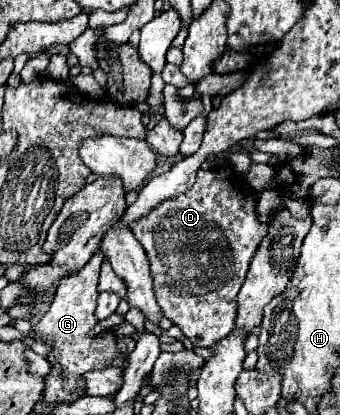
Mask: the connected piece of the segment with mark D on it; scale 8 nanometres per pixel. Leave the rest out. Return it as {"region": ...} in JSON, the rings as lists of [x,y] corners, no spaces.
{"region":[[[216,165],[208,171],[200,169],[194,187],[186,195],[160,203],[150,215],[130,225],[134,237],[148,255],[156,301],[162,307],[164,317],[172,319],[194,347],[212,347],[234,329],[238,289],[246,279],[250,257],[254,257],[262,237],[268,233],[268,225],[260,221],[256,199],[258,193],[248,185],[244,175],[226,165]]]}

